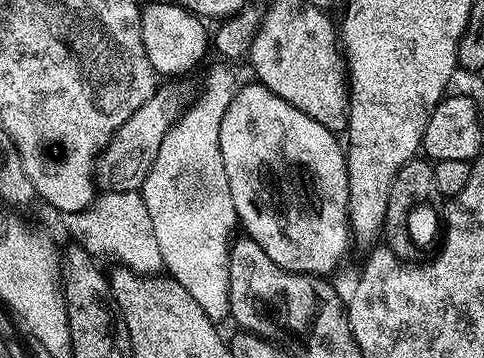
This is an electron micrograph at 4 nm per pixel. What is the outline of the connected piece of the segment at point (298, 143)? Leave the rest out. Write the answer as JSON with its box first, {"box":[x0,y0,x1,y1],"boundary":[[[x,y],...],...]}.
{"box":[221,82,353,277],"boundary":[[[258,82],[243,84],[232,104],[221,118],[221,158],[225,162],[225,178],[233,194],[233,206],[242,231],[251,237],[277,266],[286,272],[302,272],[305,276],[326,277],[343,260],[353,241],[349,200],[347,154],[340,137],[321,122],[313,122],[309,114],[301,114],[289,102],[277,98]]]}

